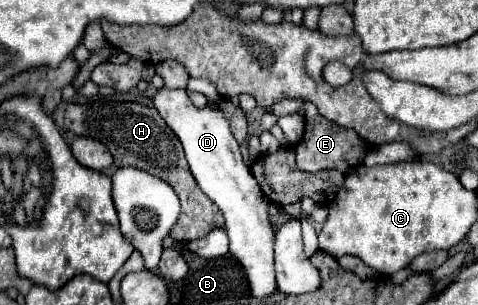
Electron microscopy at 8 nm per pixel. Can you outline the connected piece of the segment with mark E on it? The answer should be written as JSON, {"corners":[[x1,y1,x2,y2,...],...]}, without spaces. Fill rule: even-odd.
{"corners":[[308,102,306,104,306,132,304,132,304,138,300,140,300,144,294,150,296,150,298,168,302,168,306,172,338,170,338,172,344,174,344,172,350,172,350,168,356,168,356,166,362,164,362,160,364,160,364,156,368,152,368,146,354,130,346,130,346,128,326,120,314,108,314,104]]}

